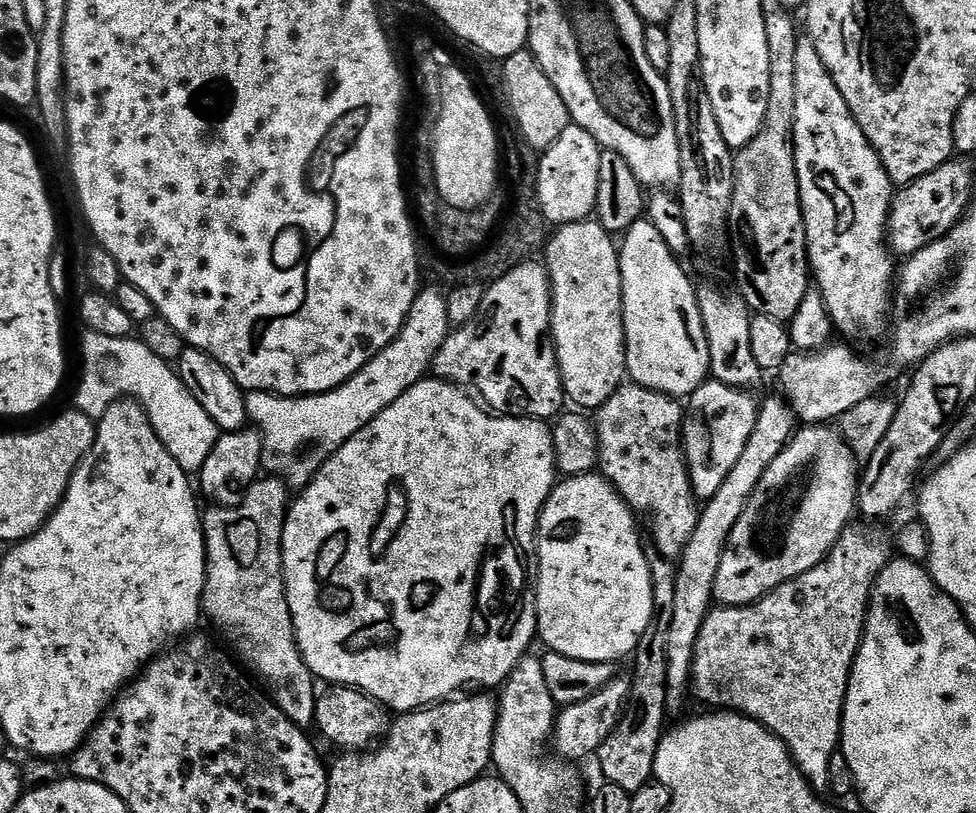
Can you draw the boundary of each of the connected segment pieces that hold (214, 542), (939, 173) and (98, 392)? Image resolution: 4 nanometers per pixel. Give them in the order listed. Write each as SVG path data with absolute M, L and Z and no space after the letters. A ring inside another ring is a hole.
M266 476L249 486L244 501L236 508L212 506L209 512L203 513L208 574L204 578L202 612L224 635L225 642L232 647L231 655L263 685L282 714L308 730L316 723L318 684L296 644L284 589L284 523L290 495L278 477Z
M949 162L912 184L903 185L892 197L890 213L890 248L893 253L901 252L904 258L930 246L951 230L957 222L956 212L956 168ZM896 227L896 229L894 229Z
M89 331L83 335L80 356L84 359L84 369L76 388L75 411L99 418L114 402L134 400L144 408L154 434L158 434L162 446L170 450L178 466L189 474L199 473L222 433L214 418L194 399L194 394L186 390L179 371L167 359L154 354L139 338L106 338L106 334Z

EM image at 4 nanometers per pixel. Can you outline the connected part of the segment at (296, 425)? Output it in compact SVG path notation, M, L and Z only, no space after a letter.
M375 356L348 381L313 396L276 396L250 392L244 397L246 414L264 440L264 459L270 465L288 460L303 444L321 444L327 450L342 447L382 410L389 408L414 382L414 365L408 360L379 360Z

